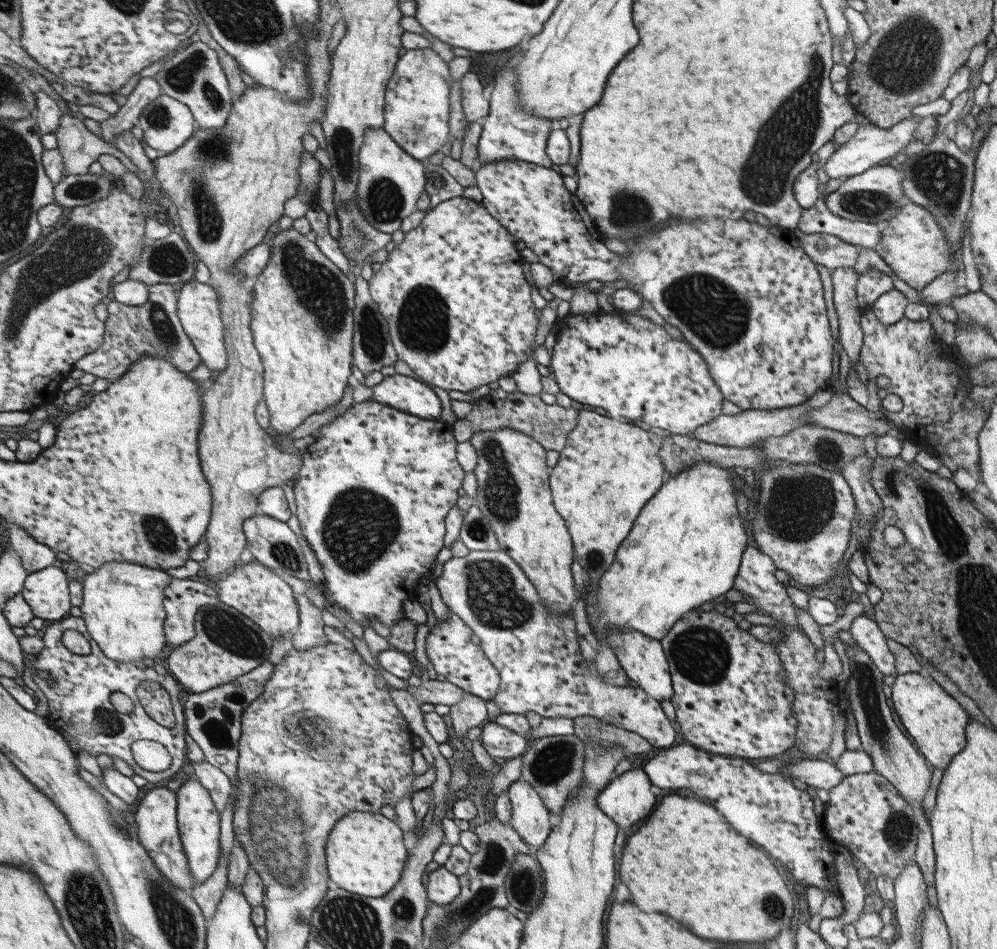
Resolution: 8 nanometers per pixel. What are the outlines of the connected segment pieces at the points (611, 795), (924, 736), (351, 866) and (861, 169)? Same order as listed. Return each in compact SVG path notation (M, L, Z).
M632 767L601 790L597 803L618 828L630 828L654 810L656 795L649 775L641 768Z
M916 672L898 675L891 688L890 696L894 710L898 713L906 732L918 744L918 750L929 764L945 770L952 758L965 749L970 714L956 698L938 685L932 676L926 677Z
M350 812L329 836L329 867L334 872L334 880L342 888L346 888L350 892L358 892L360 896L378 898L378 896L386 895L400 882L408 863L409 854L404 848L402 836L404 836L402 828L393 820L386 818L381 812Z
M903 120L900 124L887 129L872 123L871 125L856 125L856 134L846 144L840 145L838 150L834 150L832 157L826 161L822 169L830 179L862 175L868 169L887 163L889 159L898 156L914 140L918 123L915 120Z

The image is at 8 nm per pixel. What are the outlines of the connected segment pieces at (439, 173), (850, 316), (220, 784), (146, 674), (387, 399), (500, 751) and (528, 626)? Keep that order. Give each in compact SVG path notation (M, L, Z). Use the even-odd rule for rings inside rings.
M426 160L422 164L428 177L428 187L425 190L429 194L431 207L462 196L463 187L442 166L434 166Z
M839 266L831 272L834 287L834 308L838 315L838 338L843 352L849 356L851 369L855 370L855 362L860 359L862 343L862 327L860 327L860 310L857 301L858 273L854 267Z
M208 760L204 763L192 762L192 765L197 778L206 785L206 788L210 789L219 811L226 812L230 804L230 796L234 792L234 784L230 780L230 775Z
M70 616L68 619L53 622L45 628L44 651L37 656L33 667L37 670L46 670L53 678L53 681L47 682L46 679L35 676L36 684L45 693L49 700L50 723L54 724L60 732L68 732L77 742L79 742L80 751L86 750L92 756L106 754L110 757L119 757L126 761L133 770L146 778L149 782L161 784L162 780L176 777L176 774L186 766L186 760L189 759L189 735L188 722L185 707L186 688L170 672L167 675L158 674L154 668L148 668L142 663L120 663L110 659L100 644L93 638L88 630L87 622L84 617ZM74 630L84 634L93 645L92 655L81 656L65 644L65 635L67 631ZM146 680L152 680L162 684L173 698L175 713L177 714L177 727L170 728L160 724L154 717L149 715L145 704L141 701L138 694L140 685ZM121 692L128 695L135 704L132 713L122 714L114 708L112 704L112 694ZM138 740L155 740L165 744L174 758L174 765L170 770L158 774L150 774L150 770L145 770L135 759L133 746Z
M395 373L384 377L384 380L372 389L374 395L370 400L423 419L440 419L442 408L436 392L412 377Z
M487 722L483 726L481 743L488 755L497 761L514 759L525 755L528 750L528 740L509 728L504 728L495 722Z
M500 549L472 550L460 558L452 557L443 566L441 576L435 581L441 598L450 611L460 616L464 624L478 636L482 652L486 653L492 666L500 673L498 693L490 702L499 704L504 713L525 715L532 711L541 717L572 719L578 716L595 716L601 721L636 732L658 751L674 745L676 732L662 712L660 702L640 687L620 688L606 684L597 666L582 658L574 611L570 609L561 615L551 615L533 582L507 552Z

